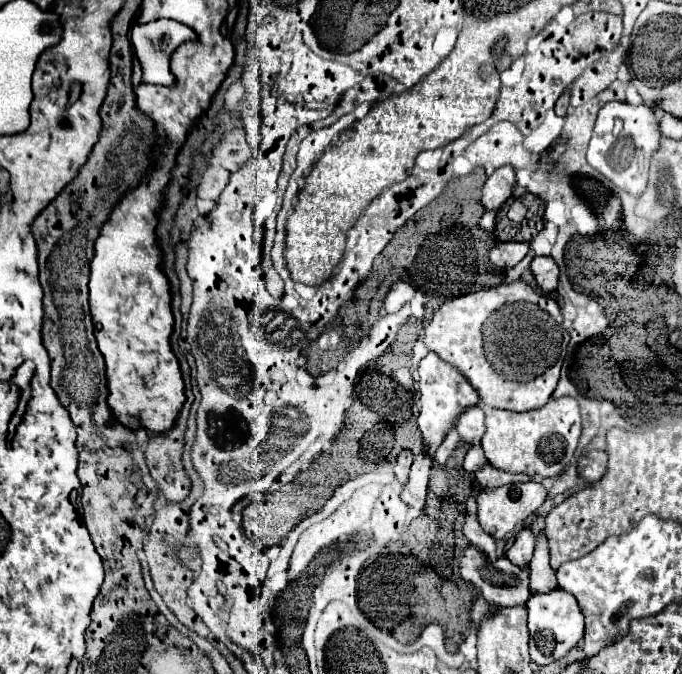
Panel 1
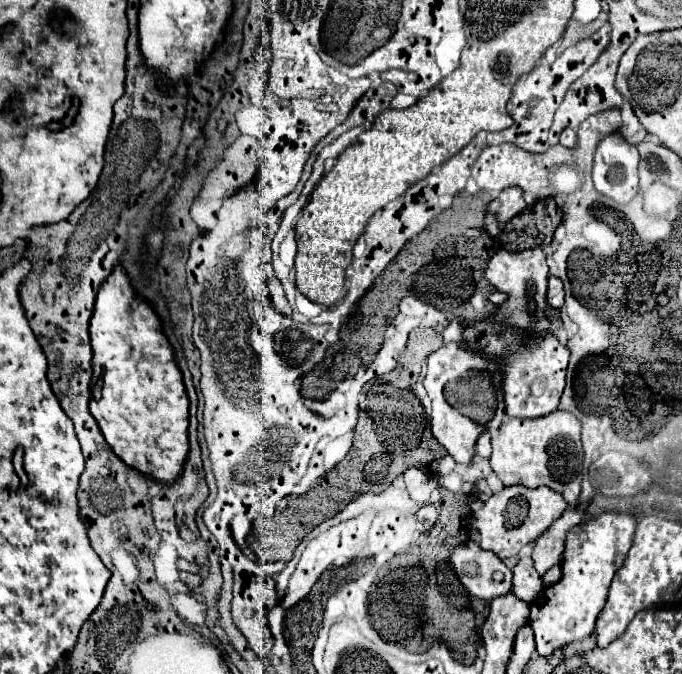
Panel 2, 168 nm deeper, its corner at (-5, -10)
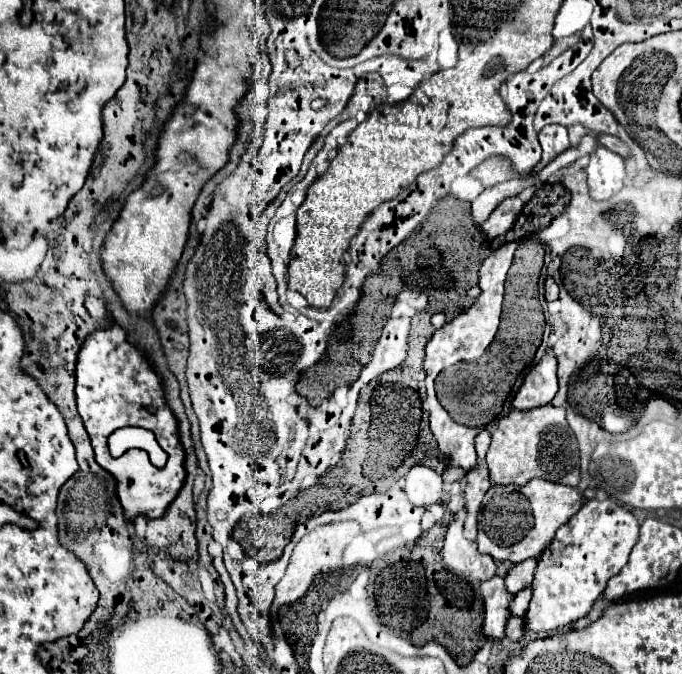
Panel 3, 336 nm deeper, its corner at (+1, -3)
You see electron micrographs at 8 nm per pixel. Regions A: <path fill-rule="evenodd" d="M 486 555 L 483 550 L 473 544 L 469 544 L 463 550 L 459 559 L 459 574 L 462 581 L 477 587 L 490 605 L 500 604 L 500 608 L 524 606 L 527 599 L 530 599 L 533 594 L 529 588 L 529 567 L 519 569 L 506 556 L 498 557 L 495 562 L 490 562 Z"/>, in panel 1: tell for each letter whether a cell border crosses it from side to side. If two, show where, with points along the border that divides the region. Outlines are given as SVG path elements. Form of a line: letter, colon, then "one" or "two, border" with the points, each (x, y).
A: one

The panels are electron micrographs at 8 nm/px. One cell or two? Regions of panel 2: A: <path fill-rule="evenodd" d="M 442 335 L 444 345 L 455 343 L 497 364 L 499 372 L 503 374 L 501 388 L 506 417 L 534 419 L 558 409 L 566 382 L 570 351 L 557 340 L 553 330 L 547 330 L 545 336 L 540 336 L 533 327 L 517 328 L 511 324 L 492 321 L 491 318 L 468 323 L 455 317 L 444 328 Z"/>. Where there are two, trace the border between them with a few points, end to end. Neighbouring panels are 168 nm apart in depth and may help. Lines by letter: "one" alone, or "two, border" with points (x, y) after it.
A: one

